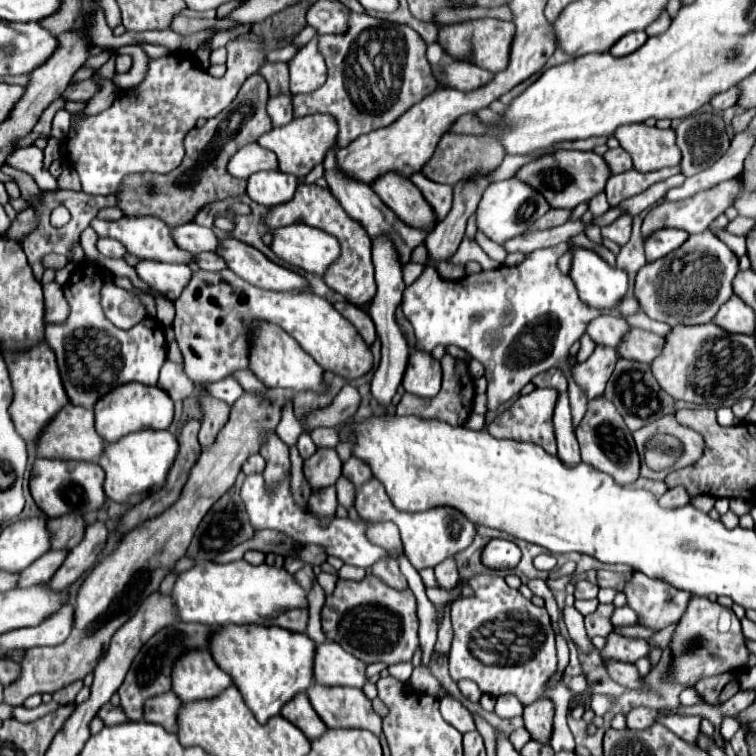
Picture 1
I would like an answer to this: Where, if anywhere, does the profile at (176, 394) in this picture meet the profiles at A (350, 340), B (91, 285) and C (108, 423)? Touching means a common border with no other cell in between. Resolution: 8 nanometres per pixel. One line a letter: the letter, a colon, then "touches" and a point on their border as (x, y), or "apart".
A: touches (187, 376)
B: touches (159, 371)
C: touches (165, 392)

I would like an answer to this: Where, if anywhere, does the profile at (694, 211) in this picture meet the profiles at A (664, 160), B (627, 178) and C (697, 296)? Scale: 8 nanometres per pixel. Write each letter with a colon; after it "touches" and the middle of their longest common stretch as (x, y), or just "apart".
A: apart
B: apart
C: touches (699, 232)

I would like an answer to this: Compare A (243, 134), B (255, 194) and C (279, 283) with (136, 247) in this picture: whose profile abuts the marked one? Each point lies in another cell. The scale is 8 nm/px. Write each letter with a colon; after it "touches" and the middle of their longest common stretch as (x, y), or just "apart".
A: touches (151, 216)
B: apart
C: apart

